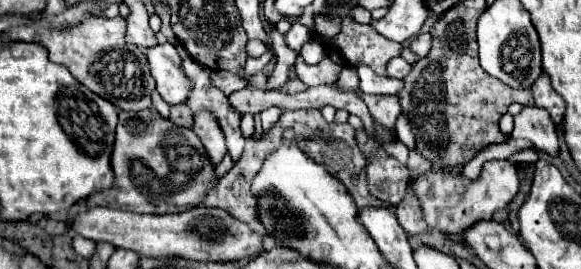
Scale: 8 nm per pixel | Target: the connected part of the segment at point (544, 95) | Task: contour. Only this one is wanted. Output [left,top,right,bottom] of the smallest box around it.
[533,74,565,126]

